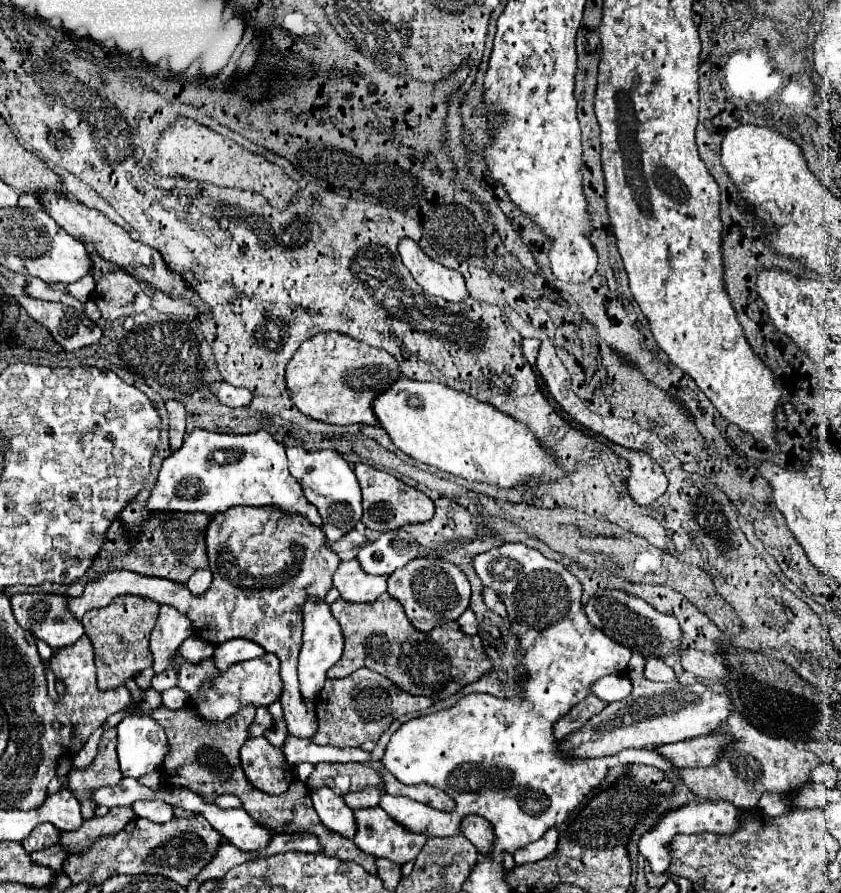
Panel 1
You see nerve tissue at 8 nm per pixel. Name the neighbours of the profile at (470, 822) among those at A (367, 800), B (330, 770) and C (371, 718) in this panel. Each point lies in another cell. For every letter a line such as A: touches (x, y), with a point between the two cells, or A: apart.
A: apart
B: apart
C: apart

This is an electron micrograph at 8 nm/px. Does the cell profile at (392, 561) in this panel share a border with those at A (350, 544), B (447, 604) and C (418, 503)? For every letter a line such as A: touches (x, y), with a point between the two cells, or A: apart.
A: touches (360, 548)
B: touches (406, 564)
C: touches (391, 529)

